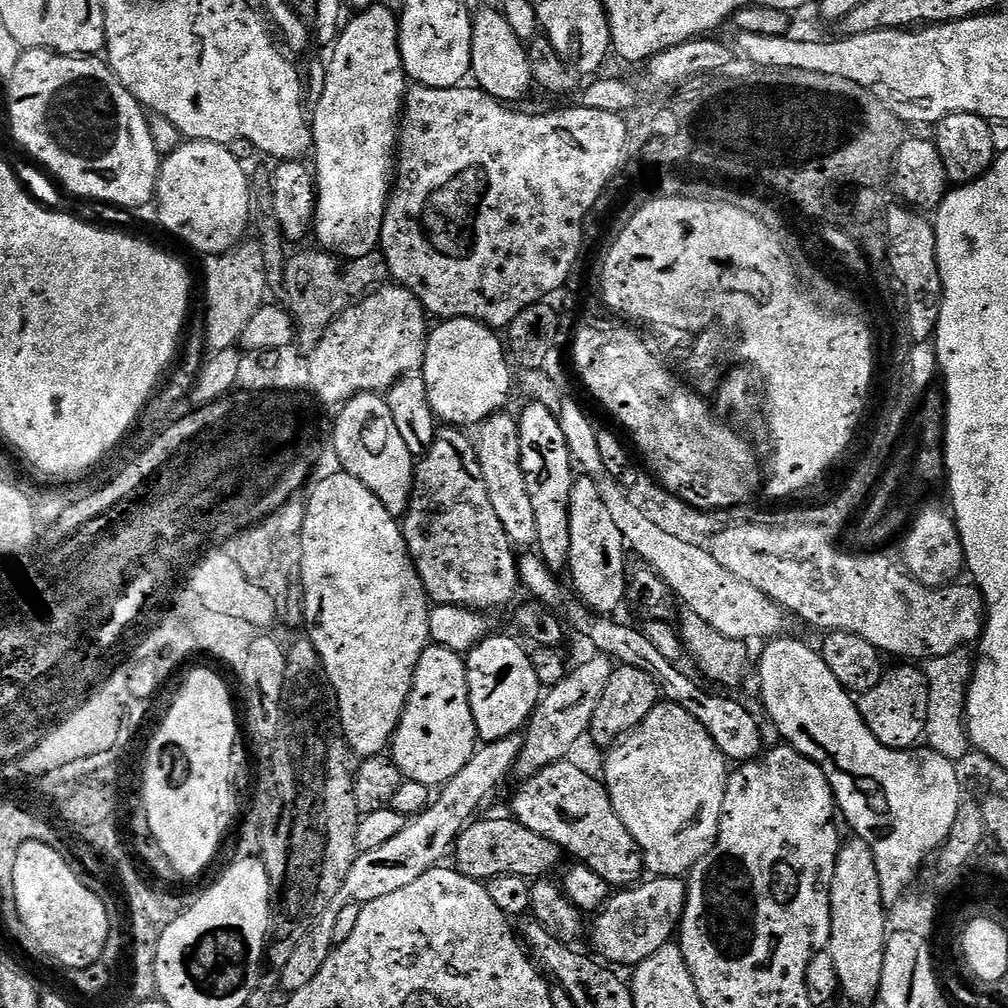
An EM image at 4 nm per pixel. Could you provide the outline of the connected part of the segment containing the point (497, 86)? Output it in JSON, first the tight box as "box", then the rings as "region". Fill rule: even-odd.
{"box":[470,10,534,102],"region":[[[487,10],[488,12],[476,12],[473,22],[472,22],[472,70],[470,73],[471,79],[487,94],[487,96],[494,97],[495,100],[501,102],[512,102],[508,100],[520,100],[528,91],[533,91],[534,85],[532,82],[532,67],[528,61],[528,49],[526,47],[525,41],[519,40],[514,34],[514,30],[510,30],[510,22],[506,22],[506,18],[500,12],[495,10]]]}

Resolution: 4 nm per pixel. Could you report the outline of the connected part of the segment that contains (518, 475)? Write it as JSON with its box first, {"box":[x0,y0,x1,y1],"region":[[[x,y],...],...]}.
{"box":[474,410,538,549],"region":[[[501,410],[483,420],[475,432],[474,443],[478,454],[478,466],[482,466],[482,482],[486,482],[486,494],[498,500],[500,496],[501,500],[494,503],[494,514],[498,514],[498,522],[502,522],[502,530],[506,530],[509,540],[517,549],[531,549],[535,545],[538,534],[538,526],[534,522],[534,506],[527,499],[520,504],[512,504],[516,496],[526,497],[526,478],[522,478],[519,419],[513,413],[511,416],[508,410]]]}

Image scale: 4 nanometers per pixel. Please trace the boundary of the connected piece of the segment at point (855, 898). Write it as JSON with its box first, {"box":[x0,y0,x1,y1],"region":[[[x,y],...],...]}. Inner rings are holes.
{"box":[827,838,890,1004],"region":[[[849,838],[841,843],[830,886],[830,910],[832,933],[827,951],[834,954],[841,993],[845,997],[848,995],[856,1004],[875,1001],[882,982],[884,948],[888,945],[890,927],[884,917],[886,905],[882,898],[878,866],[870,846],[864,840]]]}

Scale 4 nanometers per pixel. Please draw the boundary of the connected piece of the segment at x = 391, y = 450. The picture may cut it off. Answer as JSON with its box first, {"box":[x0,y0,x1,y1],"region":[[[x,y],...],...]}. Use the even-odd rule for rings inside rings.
{"box":[330,392,414,517],"region":[[[375,392],[362,393],[346,400],[337,412],[340,413],[332,428],[330,445],[337,451],[343,471],[358,478],[358,482],[362,482],[392,516],[403,517],[412,497],[414,457],[402,434],[398,434],[387,399]]]}

